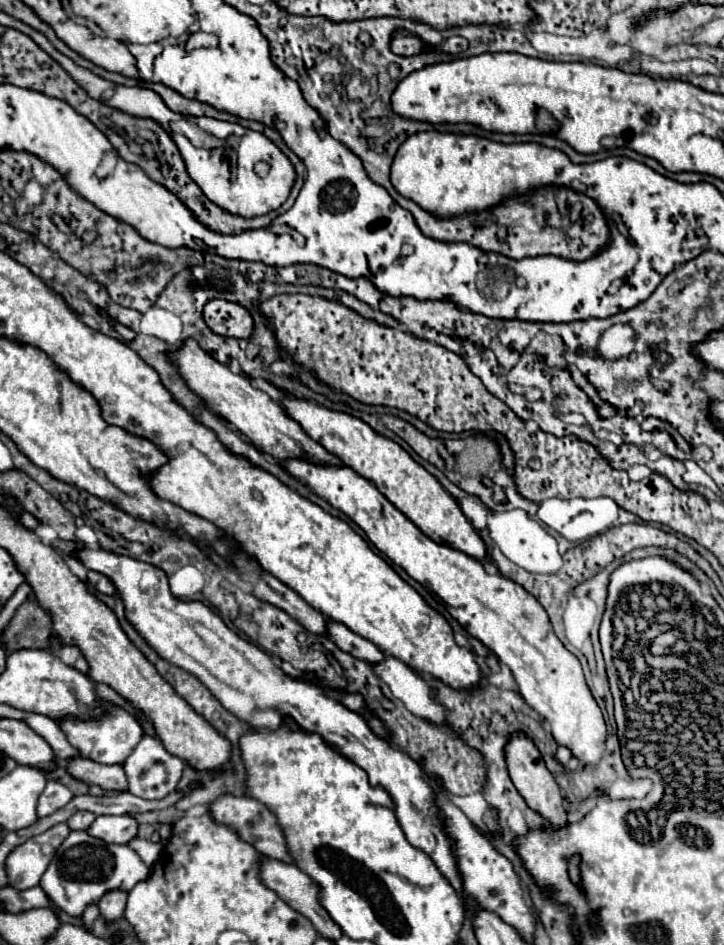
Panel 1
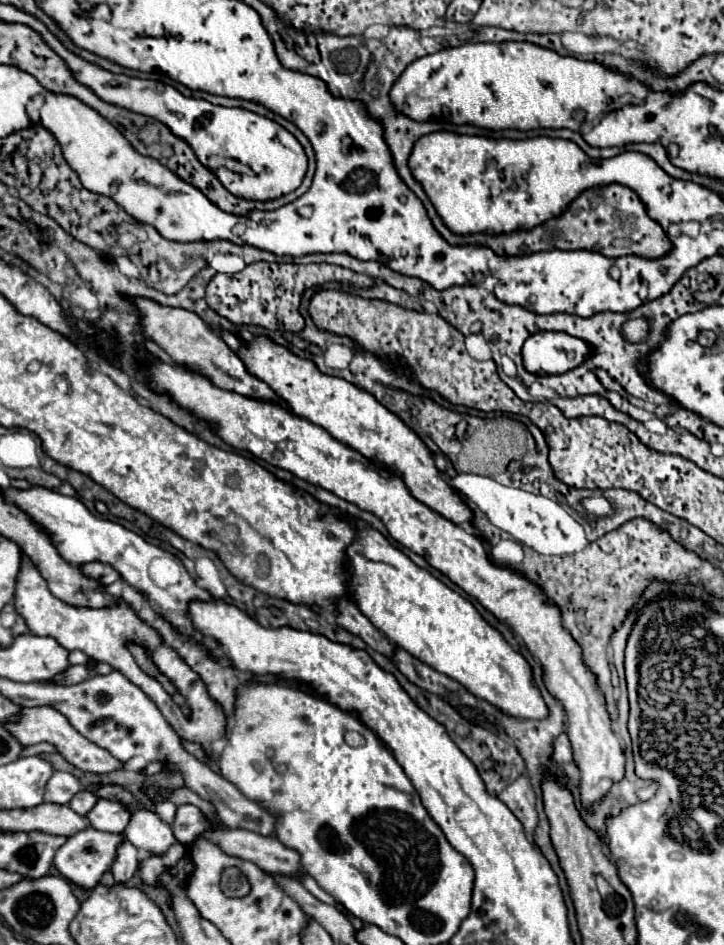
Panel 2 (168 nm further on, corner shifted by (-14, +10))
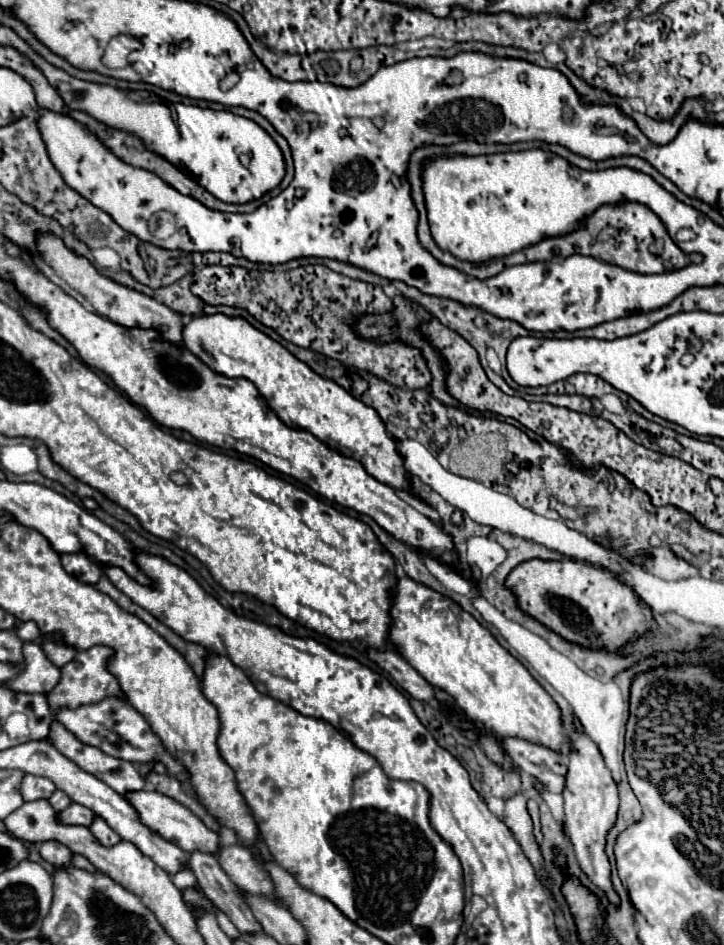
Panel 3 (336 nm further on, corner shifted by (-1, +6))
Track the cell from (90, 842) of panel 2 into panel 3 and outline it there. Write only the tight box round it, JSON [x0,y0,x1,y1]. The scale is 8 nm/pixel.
[40,841,72,867]

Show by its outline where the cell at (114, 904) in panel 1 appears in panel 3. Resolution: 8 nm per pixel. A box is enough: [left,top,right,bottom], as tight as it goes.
[90,817,120,847]

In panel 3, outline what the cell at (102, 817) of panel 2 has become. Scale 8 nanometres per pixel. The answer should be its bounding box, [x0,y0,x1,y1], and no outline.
[58,803,94,827]

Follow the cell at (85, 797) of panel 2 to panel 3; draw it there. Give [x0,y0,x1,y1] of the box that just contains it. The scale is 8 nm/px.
[48,791,72,813]

